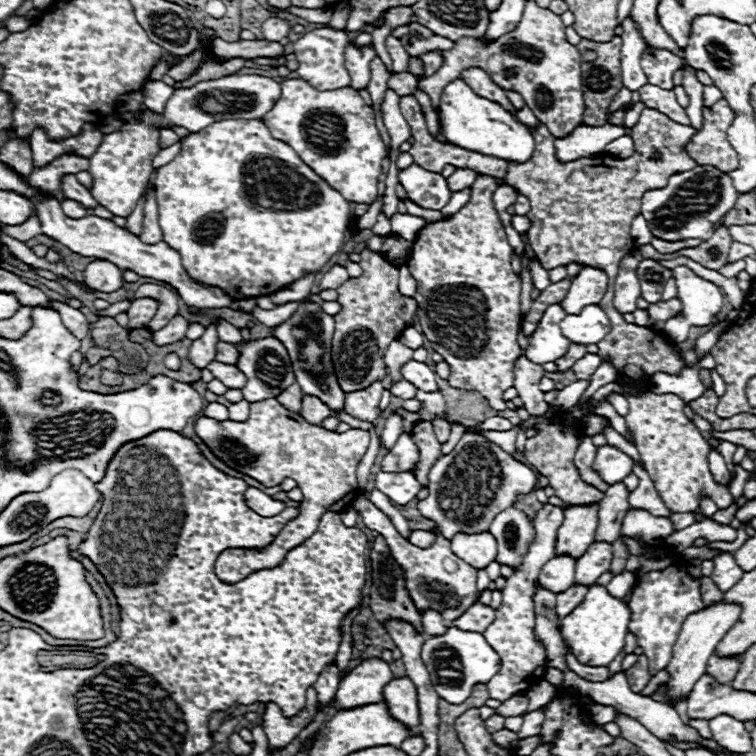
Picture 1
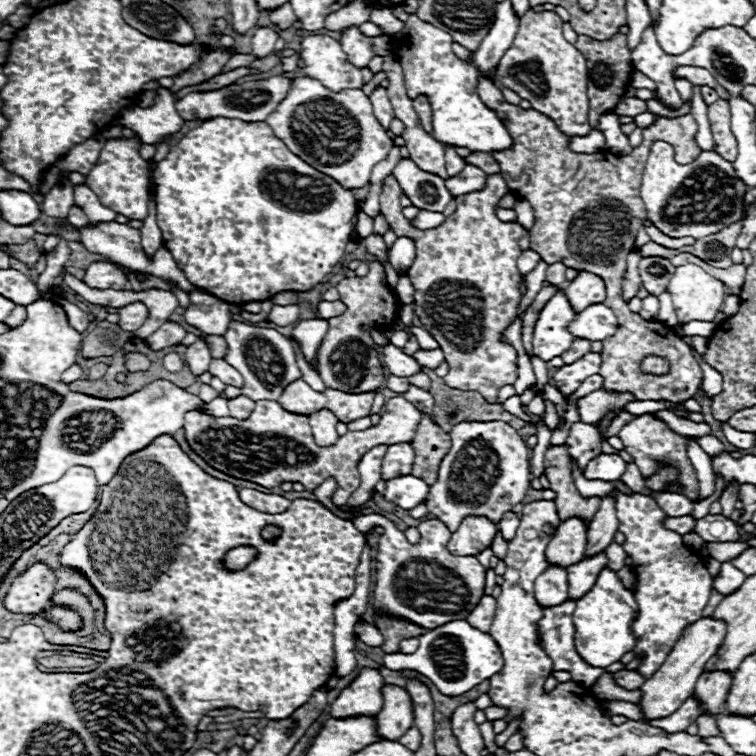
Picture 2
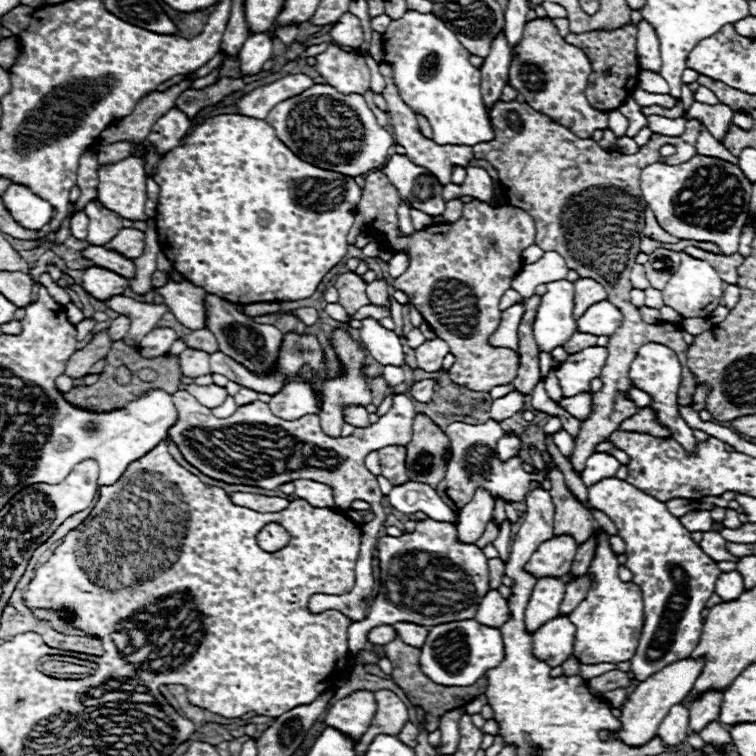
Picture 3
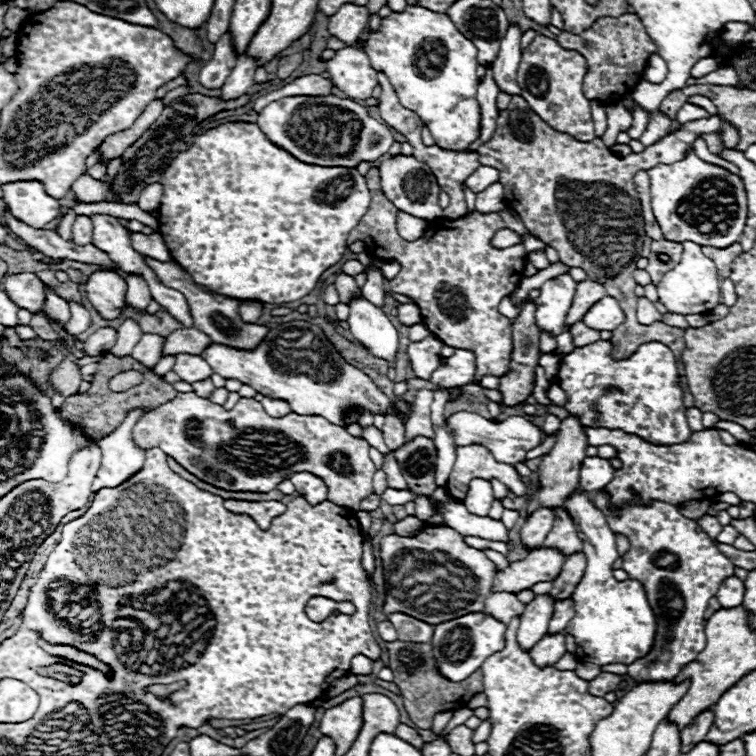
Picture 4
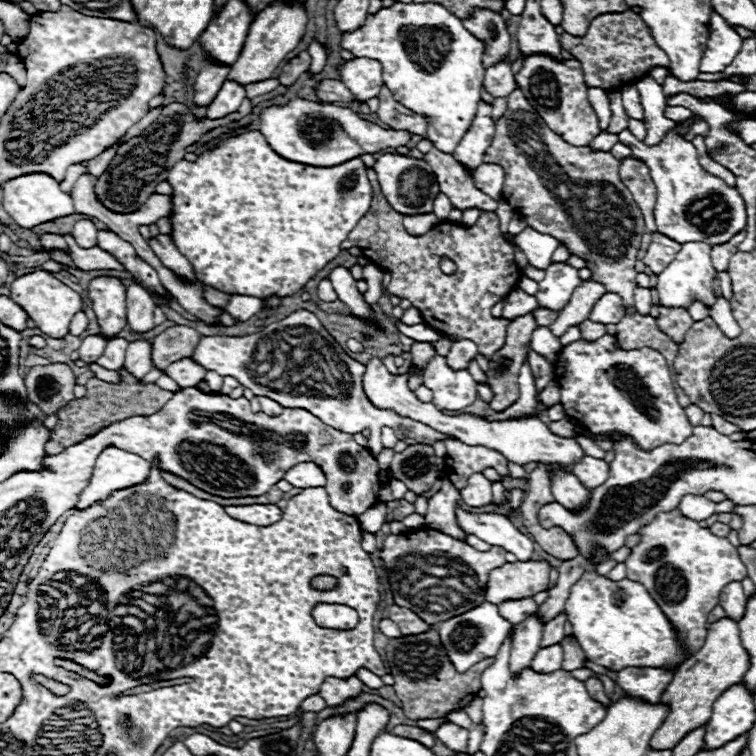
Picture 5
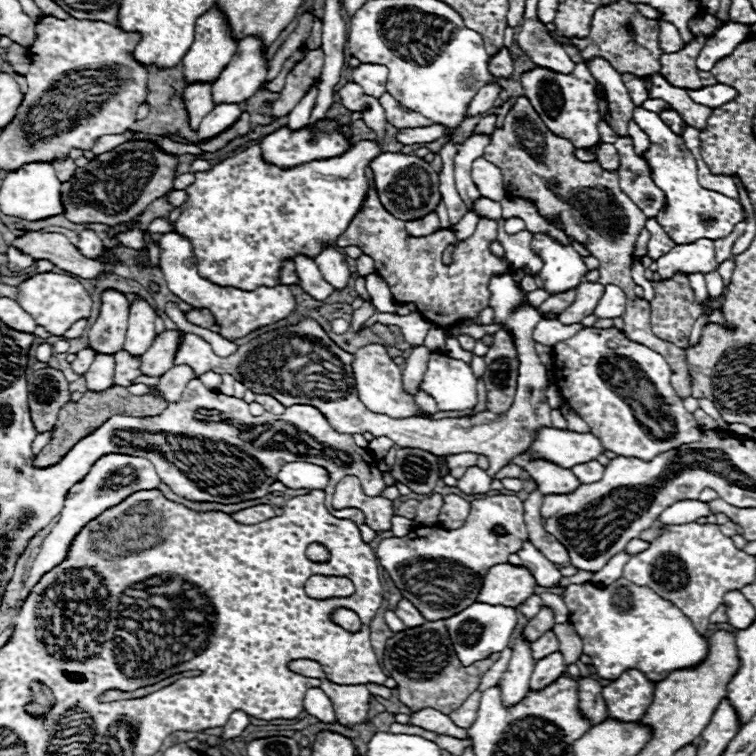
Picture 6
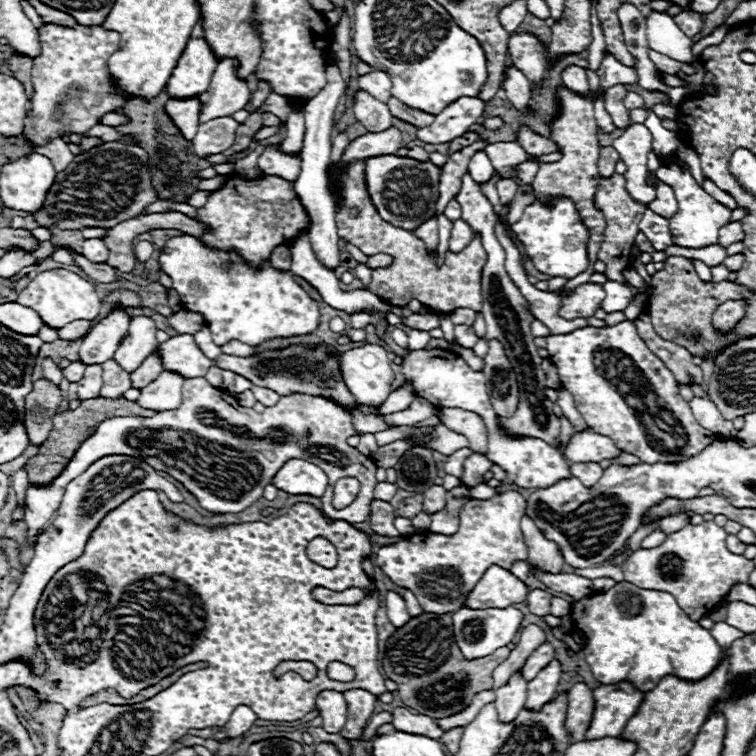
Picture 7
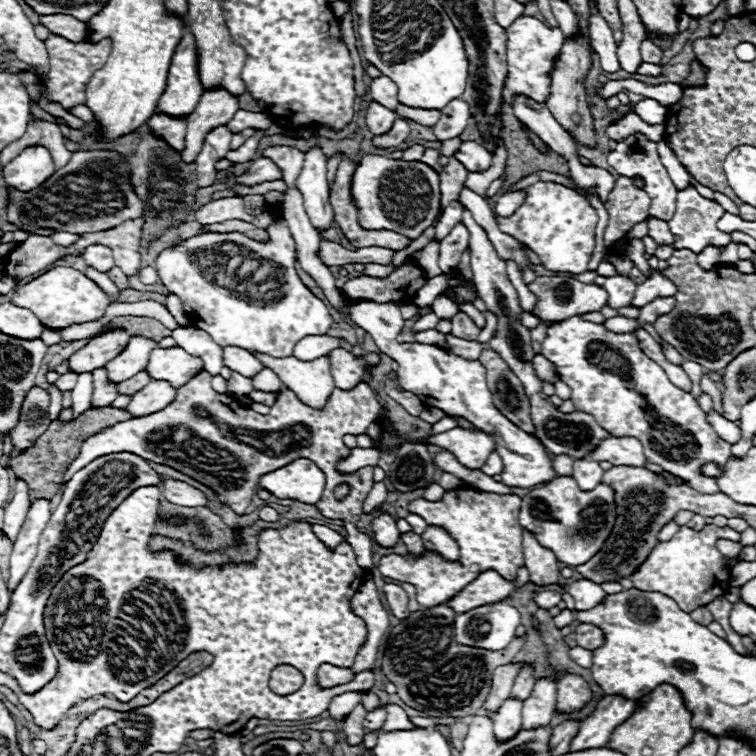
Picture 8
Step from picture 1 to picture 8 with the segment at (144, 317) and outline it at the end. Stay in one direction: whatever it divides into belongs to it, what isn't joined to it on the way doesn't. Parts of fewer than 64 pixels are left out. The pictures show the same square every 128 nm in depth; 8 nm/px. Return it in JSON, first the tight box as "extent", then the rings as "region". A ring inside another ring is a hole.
{"extent":[56,372,78,392],"region":[[[74,372],[62,374],[62,376],[56,380],[56,388],[58,388],[60,392],[70,392],[70,390],[74,388],[74,384],[76,384],[76,378],[78,378],[78,374],[74,374]]]}

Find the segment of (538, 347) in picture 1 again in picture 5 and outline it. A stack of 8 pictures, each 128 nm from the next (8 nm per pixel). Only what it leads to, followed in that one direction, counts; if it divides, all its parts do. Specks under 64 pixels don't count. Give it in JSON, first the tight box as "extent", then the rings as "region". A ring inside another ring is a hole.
{"extent":[536,262,582,310],"region":[[[554,262],[546,268],[546,276],[540,282],[540,290],[536,292],[538,304],[552,308],[552,310],[562,310],[574,288],[582,284],[582,278],[578,276],[578,270],[566,262]]]}

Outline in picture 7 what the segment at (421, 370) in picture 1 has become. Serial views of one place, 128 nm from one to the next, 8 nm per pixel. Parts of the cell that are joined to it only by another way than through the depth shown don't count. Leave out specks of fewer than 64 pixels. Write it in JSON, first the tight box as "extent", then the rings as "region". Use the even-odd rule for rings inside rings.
{"extent":[294,60,346,268],"region":[[[330,60],[326,76],[328,76],[328,82],[322,88],[322,92],[318,96],[314,96],[310,102],[306,102],[306,106],[304,106],[306,134],[304,134],[304,148],[302,148],[302,166],[300,166],[298,178],[294,180],[294,192],[298,194],[306,214],[310,218],[308,236],[310,236],[316,256],[328,268],[336,268],[340,264],[340,258],[338,258],[338,230],[336,230],[336,218],[334,218],[336,212],[334,212],[334,200],[332,200],[332,192],[330,192],[330,132],[332,132],[334,110],[338,106],[340,96],[346,90],[346,84],[344,84],[334,60]]]}

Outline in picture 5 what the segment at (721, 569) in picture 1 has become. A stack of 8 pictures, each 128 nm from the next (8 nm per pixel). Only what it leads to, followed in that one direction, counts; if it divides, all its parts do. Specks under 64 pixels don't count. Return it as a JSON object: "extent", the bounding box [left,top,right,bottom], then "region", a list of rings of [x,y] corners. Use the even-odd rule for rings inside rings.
{"extent":[720,582,748,622],"region":[[[730,582],[730,586],[722,588],[720,606],[726,610],[728,618],[736,618],[736,622],[738,622],[746,612],[746,602],[748,602],[748,598],[744,596],[740,582]]]}

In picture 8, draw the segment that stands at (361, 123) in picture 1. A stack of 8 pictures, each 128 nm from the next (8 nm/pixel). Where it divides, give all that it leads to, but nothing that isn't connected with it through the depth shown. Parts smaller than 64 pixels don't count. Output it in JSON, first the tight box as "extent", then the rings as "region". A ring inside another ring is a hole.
{"extent":[236,98,470,186],"region":[[[454,98],[450,104],[446,104],[442,108],[442,116],[434,126],[436,138],[440,142],[444,142],[444,140],[452,140],[452,138],[460,136],[468,124],[468,118],[470,118],[468,104],[460,98]],[[258,158],[258,160],[250,162],[250,168],[244,174],[236,176],[236,182],[244,184],[244,186],[256,186],[256,184],[272,182],[278,178],[280,178],[278,166],[270,158]]]}

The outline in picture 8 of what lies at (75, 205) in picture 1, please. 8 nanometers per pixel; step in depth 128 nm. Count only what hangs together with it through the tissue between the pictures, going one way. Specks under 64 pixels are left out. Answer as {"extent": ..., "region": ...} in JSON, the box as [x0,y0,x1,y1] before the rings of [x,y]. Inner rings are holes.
{"extent":[84,246,114,272],"region":[[[88,246],[84,252],[84,260],[90,268],[98,270],[98,272],[108,272],[114,268],[114,258],[112,258],[112,250],[106,246]]]}

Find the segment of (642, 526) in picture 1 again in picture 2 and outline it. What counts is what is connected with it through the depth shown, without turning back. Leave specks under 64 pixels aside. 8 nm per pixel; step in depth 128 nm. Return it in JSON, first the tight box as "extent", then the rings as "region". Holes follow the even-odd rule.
{"extent":[664,514,698,534],"region":[[[686,514],[686,516],[678,516],[678,518],[666,518],[664,524],[666,524],[666,528],[670,528],[670,530],[674,530],[678,534],[688,534],[688,532],[694,530],[696,522],[698,522],[696,518]]]}

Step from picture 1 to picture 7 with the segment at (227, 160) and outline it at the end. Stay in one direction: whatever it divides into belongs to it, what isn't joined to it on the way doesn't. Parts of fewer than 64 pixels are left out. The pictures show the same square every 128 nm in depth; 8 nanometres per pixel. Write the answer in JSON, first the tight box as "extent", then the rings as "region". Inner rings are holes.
{"extent":[198,126,402,264],"region":[[[392,126],[384,132],[368,132],[364,136],[358,136],[354,142],[350,142],[340,164],[350,160],[364,160],[370,156],[394,154],[398,148],[402,148],[402,132],[398,128]],[[230,174],[228,182],[220,190],[212,192],[208,204],[202,206],[198,214],[200,222],[206,222],[214,228],[214,232],[206,234],[202,242],[218,248],[238,248],[252,264],[262,258],[270,258],[274,246],[288,244],[290,238],[306,230],[310,224],[298,194],[292,190],[292,184],[278,176],[262,176],[246,182],[236,174]]]}

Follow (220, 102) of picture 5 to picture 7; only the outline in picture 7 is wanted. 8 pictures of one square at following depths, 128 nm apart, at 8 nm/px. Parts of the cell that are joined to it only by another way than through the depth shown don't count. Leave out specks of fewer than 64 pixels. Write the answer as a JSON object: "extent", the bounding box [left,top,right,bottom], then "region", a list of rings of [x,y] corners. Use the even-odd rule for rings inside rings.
{"extent":[192,116,236,158],"region":[[[232,116],[214,118],[202,126],[198,126],[198,134],[192,140],[192,148],[198,158],[206,158],[210,154],[220,154],[234,144],[236,120]]]}

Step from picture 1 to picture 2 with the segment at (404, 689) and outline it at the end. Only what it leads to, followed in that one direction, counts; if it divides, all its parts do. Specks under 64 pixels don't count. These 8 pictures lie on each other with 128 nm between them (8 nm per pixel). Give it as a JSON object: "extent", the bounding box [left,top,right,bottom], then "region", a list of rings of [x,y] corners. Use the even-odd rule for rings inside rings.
{"extent":[376,684,414,740],"region":[[[386,684],[382,686],[382,698],[382,710],[376,716],[378,736],[386,740],[398,740],[414,724],[410,694],[400,686]]]}

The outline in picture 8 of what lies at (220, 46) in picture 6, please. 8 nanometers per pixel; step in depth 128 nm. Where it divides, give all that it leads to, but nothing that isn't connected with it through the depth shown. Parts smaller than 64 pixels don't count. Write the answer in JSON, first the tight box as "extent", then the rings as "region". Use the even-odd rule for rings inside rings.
{"extent":[156,32,204,118],"region":[[[184,32],[182,42],[174,50],[166,90],[158,100],[156,112],[170,114],[172,118],[186,118],[196,108],[202,92],[204,90],[198,82],[198,58],[194,36],[190,32]]]}

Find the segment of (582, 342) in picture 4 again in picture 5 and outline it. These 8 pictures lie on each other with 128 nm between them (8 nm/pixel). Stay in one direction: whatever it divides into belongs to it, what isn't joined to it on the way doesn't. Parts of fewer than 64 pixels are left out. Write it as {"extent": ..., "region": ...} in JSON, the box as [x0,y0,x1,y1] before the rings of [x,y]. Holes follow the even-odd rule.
{"extent":[580,320,606,340],"region":[[[586,320],[580,326],[582,326],[582,338],[586,338],[586,340],[596,340],[596,338],[606,334],[606,326],[604,324],[596,324],[596,322]]]}

